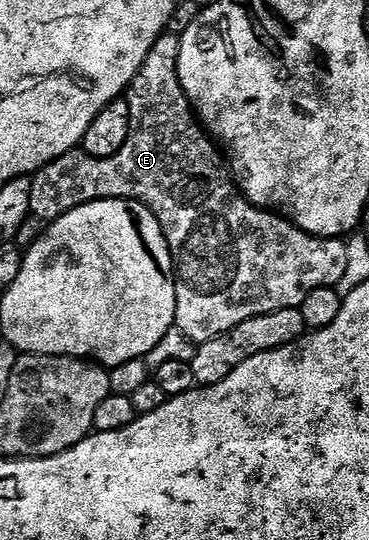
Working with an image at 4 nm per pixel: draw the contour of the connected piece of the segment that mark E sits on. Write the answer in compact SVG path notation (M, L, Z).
M164 34L153 42L153 50L149 50L149 58L137 70L131 87L125 93L125 99L129 102L129 114L131 115L131 129L125 146L115 156L107 160L95 160L88 152L76 150L67 152L61 158L57 158L52 164L40 168L38 172L30 177L31 189L29 190L29 206L31 215L48 222L61 218L69 210L73 210L82 204L88 204L94 200L136 200L141 202L155 215L165 238L169 242L171 257L175 263L175 293L177 294L177 310L175 311L175 328L182 332L192 345L198 346L233 330L233 326L241 326L249 318L257 318L261 314L273 314L277 310L286 308L299 308L309 294L318 288L335 288L341 282L347 269L347 246L342 239L324 238L311 236L302 232L296 224L292 224L286 218L275 218L279 220L255 220L253 205L242 192L239 191L228 165L225 163L225 156L217 147L216 141L205 131L202 123L197 119L190 102L187 100L185 90L179 81L179 36Z

